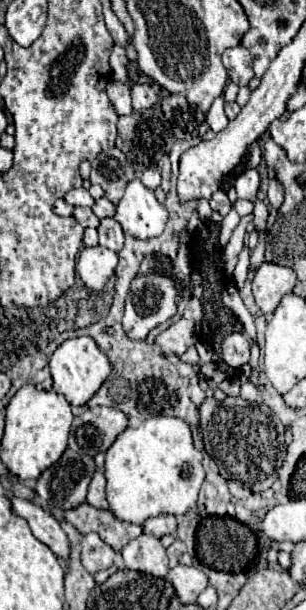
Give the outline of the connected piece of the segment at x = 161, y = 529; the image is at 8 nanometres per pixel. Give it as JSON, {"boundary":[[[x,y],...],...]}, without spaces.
{"boundary":[[[163,514],[163,516],[155,516],[143,522],[143,532],[145,534],[155,534],[157,538],[165,536],[165,534],[175,534],[177,530],[177,520],[171,514]]]}

